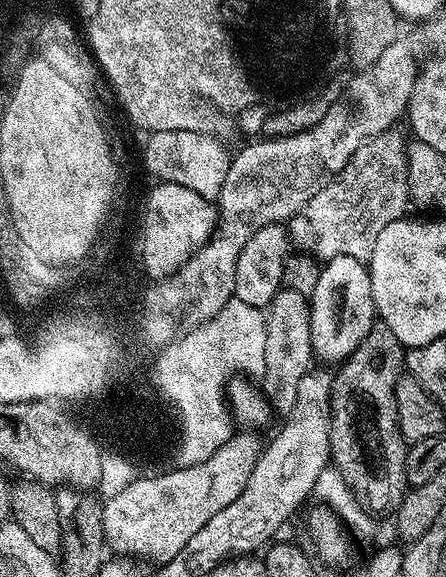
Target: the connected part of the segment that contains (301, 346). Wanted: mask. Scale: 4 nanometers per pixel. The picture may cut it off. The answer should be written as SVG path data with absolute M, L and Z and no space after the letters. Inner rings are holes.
M283 287L267 305L266 351L262 358L264 364L264 385L262 392L268 398L273 414L288 417L294 411L294 399L298 396L298 383L308 369L313 368L312 332L310 331L310 301L298 291Z

